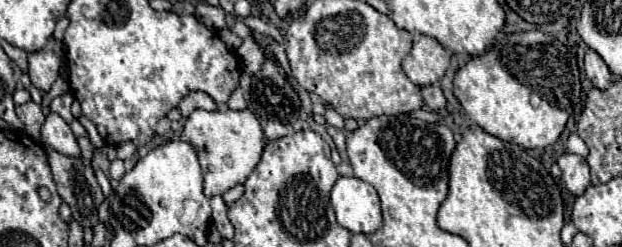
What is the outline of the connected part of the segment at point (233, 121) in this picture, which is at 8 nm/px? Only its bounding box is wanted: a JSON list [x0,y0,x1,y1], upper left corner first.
[180,109,264,195]

